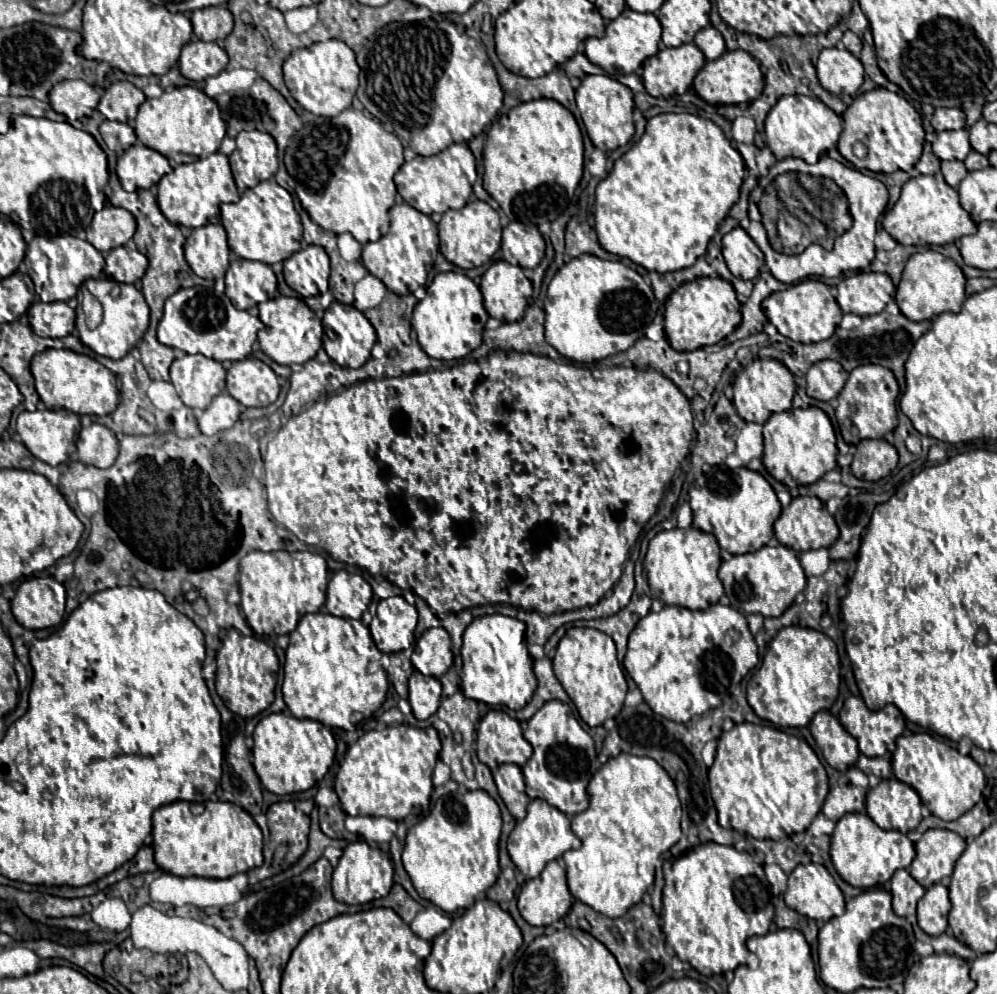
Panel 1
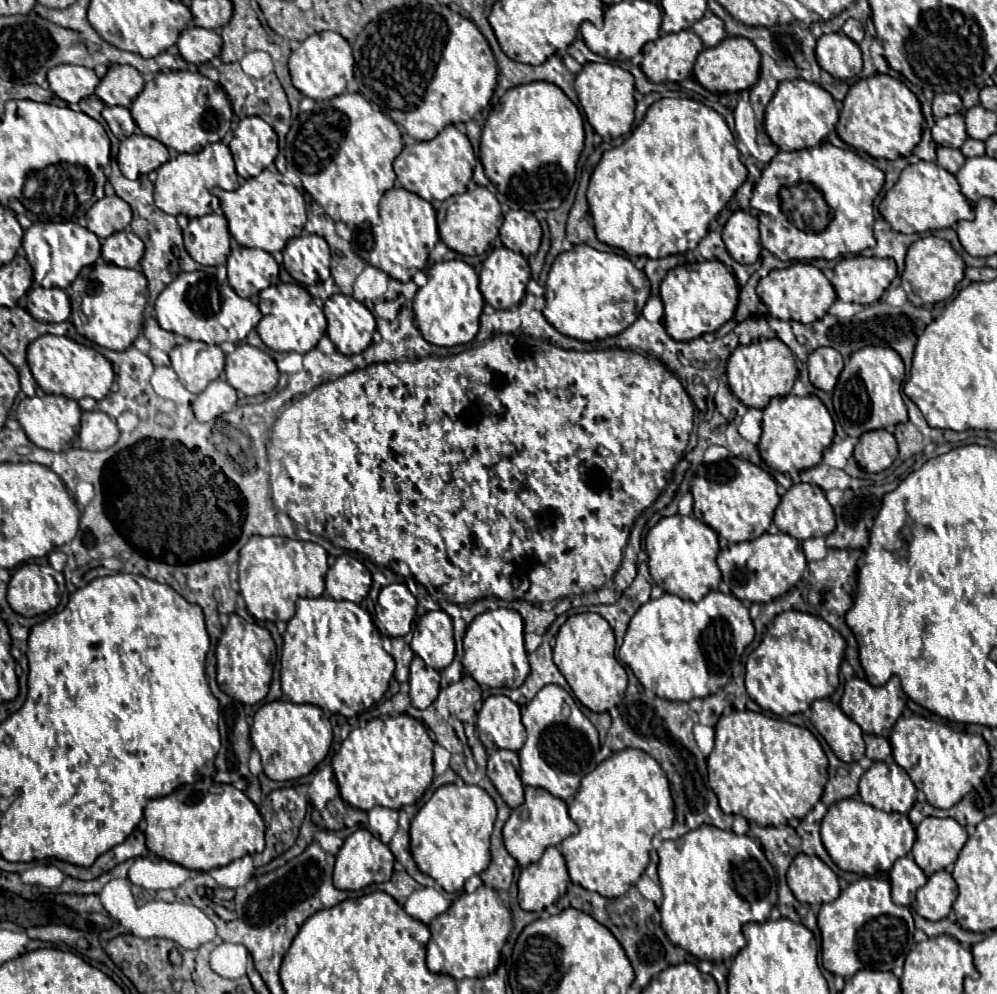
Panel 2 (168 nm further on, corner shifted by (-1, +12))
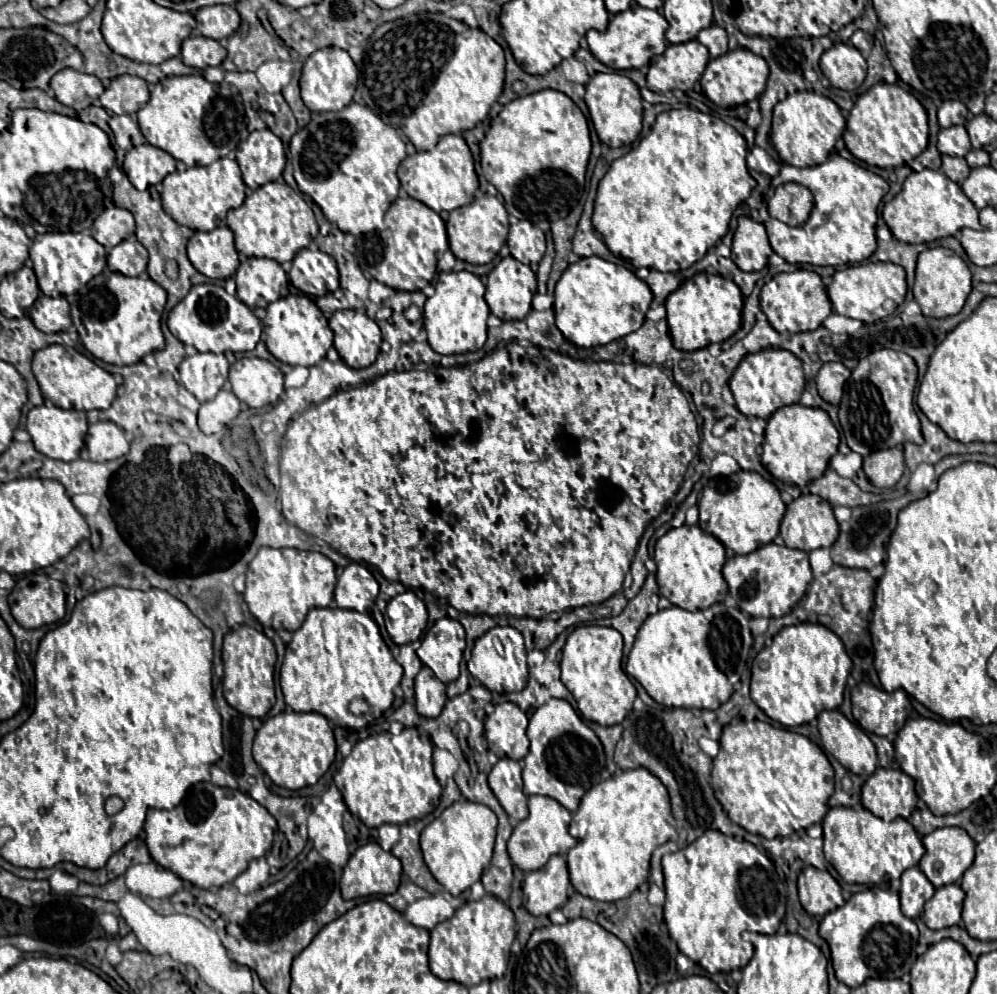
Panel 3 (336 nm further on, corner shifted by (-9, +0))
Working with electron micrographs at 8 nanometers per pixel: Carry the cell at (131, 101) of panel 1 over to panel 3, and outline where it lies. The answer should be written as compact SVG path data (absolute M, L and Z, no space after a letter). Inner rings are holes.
M117 76L111 80L111 86L99 96L99 102L105 110L113 114L133 114L149 100L149 86L143 78L137 76Z

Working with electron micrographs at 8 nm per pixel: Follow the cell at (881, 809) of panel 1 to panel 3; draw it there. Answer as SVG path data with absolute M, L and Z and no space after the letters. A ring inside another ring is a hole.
M877 768L861 790L863 806L885 822L909 818L917 806L915 782L901 770Z

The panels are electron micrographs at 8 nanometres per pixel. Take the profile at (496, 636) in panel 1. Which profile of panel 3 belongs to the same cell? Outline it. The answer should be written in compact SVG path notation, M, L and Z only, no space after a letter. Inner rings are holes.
M495 626L489 632L483 634L475 642L471 652L471 658L467 662L469 672L491 692L521 692L529 682L529 670L527 670L527 650L523 634L511 626Z

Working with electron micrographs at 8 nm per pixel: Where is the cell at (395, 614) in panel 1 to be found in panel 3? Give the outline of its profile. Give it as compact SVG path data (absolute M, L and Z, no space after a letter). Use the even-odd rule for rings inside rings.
M407 590L387 604L385 626L395 644L411 644L419 640L427 626L427 608L415 592Z

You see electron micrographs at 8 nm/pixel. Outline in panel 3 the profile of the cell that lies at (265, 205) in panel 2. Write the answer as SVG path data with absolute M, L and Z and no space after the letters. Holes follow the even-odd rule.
M269 182L253 190L239 208L227 212L227 226L235 234L235 248L239 252L255 258L273 258L279 264L291 262L295 252L307 248L315 238L315 232L316 235L319 232L313 210L303 196L279 182Z

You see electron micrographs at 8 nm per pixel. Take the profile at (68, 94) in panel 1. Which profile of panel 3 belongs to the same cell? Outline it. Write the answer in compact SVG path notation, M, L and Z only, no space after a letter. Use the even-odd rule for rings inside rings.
M71 68L57 72L51 78L51 88L55 92L55 98L61 104L65 104L77 112L91 106L93 100L97 100L105 90L103 84L99 82L99 78L71 70Z

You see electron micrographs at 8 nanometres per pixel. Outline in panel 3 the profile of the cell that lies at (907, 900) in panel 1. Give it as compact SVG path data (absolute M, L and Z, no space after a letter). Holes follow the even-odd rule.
M915 866L901 874L901 910L907 918L917 918L923 912L923 904L933 896L935 888L927 876Z

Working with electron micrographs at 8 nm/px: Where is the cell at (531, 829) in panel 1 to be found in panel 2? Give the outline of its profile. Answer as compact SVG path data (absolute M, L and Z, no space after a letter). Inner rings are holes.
M525 788L525 802L511 810L509 820L503 826L503 840L509 854L519 862L519 866L533 864L539 860L549 846L559 846L567 836L577 834L577 824L567 814L567 804L543 788Z

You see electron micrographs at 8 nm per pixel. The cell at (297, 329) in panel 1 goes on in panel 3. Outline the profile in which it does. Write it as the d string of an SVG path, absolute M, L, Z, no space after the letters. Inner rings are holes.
M288 295L267 306L267 316L263 318L263 340L267 350L281 362L291 366L315 366L325 358L329 346L333 346L333 330L327 318L307 295Z

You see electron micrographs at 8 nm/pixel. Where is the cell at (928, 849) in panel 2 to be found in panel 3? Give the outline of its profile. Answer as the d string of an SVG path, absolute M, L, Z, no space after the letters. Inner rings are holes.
M937 828L923 836L925 854L919 862L923 874L935 884L935 888L957 882L971 866L975 854L975 842L963 828ZM939 864L939 868L935 868Z

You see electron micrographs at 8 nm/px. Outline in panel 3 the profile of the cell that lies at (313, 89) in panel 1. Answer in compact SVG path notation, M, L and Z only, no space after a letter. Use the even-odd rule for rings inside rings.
M321 48L313 52L301 70L301 98L311 112L337 112L343 110L351 100L357 86L359 74L351 56L341 48Z

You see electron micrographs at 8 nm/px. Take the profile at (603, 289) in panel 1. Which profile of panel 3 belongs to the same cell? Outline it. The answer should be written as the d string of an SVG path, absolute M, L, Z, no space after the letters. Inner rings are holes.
M599 256L581 258L571 264L557 282L553 304L555 324L569 342L581 348L603 346L639 330L651 302L653 294L649 286L637 278L635 272Z

